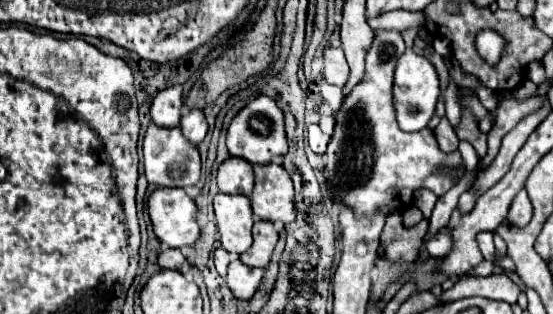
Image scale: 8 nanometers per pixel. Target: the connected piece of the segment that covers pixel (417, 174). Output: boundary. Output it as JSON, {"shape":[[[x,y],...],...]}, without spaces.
{"shape":[[[378,29],[376,31],[376,37],[374,37],[374,43],[366,55],[366,73],[364,73],[364,79],[360,81],[360,85],[356,85],[356,89],[352,89],[352,93],[348,93],[348,97],[342,97],[340,101],[340,107],[338,111],[334,113],[334,119],[336,119],[336,127],[334,127],[334,135],[328,143],[328,151],[326,151],[326,167],[324,167],[324,175],[326,175],[326,183],[328,183],[328,197],[334,199],[336,203],[342,203],[342,205],[348,205],[356,217],[374,217],[376,213],[380,215],[392,215],[398,211],[398,207],[402,207],[402,201],[400,197],[414,197],[414,193],[418,189],[430,189],[434,193],[446,193],[458,179],[458,173],[464,171],[464,161],[462,161],[462,155],[460,151],[452,151],[452,153],[444,153],[440,147],[438,147],[438,141],[434,139],[434,133],[430,129],[422,129],[422,131],[416,131],[416,133],[404,133],[398,125],[396,125],[396,109],[392,109],[392,85],[394,85],[394,67],[396,67],[396,61],[398,57],[404,53],[404,39],[398,31],[382,31]]]}

